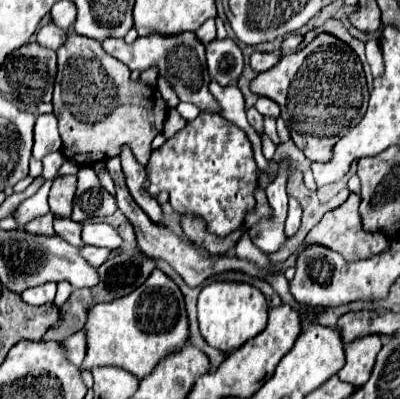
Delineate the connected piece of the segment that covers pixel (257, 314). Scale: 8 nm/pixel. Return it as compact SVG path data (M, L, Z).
M214 281L204 285L204 289L200 291L200 297L198 297L200 333L210 347L226 355L240 349L246 341L262 333L266 327L266 317L268 317L268 303L264 295L248 283Z

